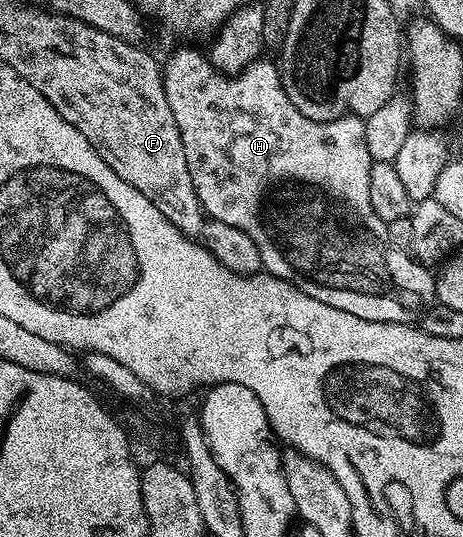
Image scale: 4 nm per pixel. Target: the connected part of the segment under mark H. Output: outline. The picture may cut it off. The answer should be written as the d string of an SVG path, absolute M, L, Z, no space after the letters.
M179 47L161 63L163 72L163 88L169 101L169 109L173 109L173 117L177 121L177 129L181 133L181 141L185 149L185 165L189 165L189 177L193 181L193 189L197 193L199 203L210 218L225 221L225 225L233 225L253 237L253 245L261 249L262 270L278 279L289 281L301 293L309 293L309 297L317 297L317 301L325 301L325 305L333 305L333 309L345 309L345 313L353 313L353 317L361 317L365 321L381 321L382 323L411 323L413 317L422 316L428 307L436 302L436 276L427 271L428 268L412 257L406 250L387 251L388 224L375 214L371 204L371 164L373 162L369 149L366 148L366 125L358 115L350 113L330 119L329 121L313 121L289 101L289 93L285 93L283 80L279 78L279 69L274 62L253 61L238 75L225 75L211 64L210 58L191 47Z

